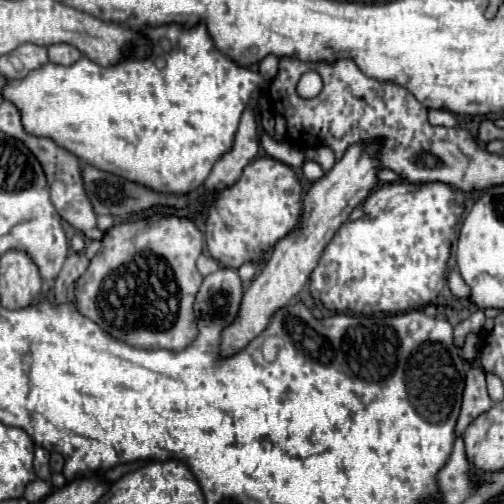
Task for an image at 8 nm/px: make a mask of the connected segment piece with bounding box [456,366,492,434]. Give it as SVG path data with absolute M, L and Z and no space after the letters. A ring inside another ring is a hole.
M480 366L470 368L466 374L466 386L464 386L464 394L462 394L462 412L458 418L458 426L456 426L456 434L462 434L466 430L466 426L480 416L482 412L486 412L492 406L492 400L486 392L486 374Z

